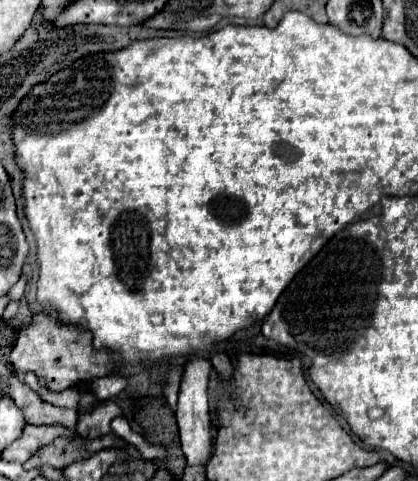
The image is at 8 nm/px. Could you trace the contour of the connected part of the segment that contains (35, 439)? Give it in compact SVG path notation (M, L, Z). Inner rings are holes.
M42 424L42 426L26 426L22 436L18 440L14 440L4 452L2 452L2 460L6 462L20 462L24 464L38 448L50 444L54 438L68 438L68 440L76 440L76 432L70 428L64 428L60 424Z

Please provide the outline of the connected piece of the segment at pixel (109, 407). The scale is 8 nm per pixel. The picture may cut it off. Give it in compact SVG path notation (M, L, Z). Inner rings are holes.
M104 402L92 410L78 410L78 422L76 432L82 438L100 438L104 434L110 434L110 422L120 414L120 406L114 402Z

